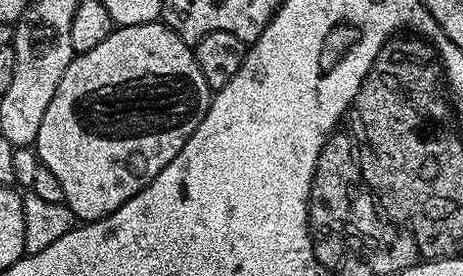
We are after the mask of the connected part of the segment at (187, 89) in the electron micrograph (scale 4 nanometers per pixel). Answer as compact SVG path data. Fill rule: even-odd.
M156 20L145 24L120 26L112 29L110 36L101 40L101 44L93 48L93 52L85 52L76 56L69 64L69 68L65 68L65 76L61 76L61 84L57 84L57 92L53 92L53 100L49 100L49 108L45 108L45 116L41 120L41 129L37 132L37 140L33 149L38 154L41 165L49 168L53 176L57 176L61 189L65 191L63 202L74 212L76 219L83 222L95 222L99 218L117 212L121 204L137 196L137 192L144 190L158 176L161 168L165 168L165 164L169 164L173 156L177 156L177 152L185 148L197 124L205 120L205 112L211 107L212 97L213 91L209 88L209 84L205 84L205 76L201 76L201 68L197 68L194 49L178 38L166 24Z

